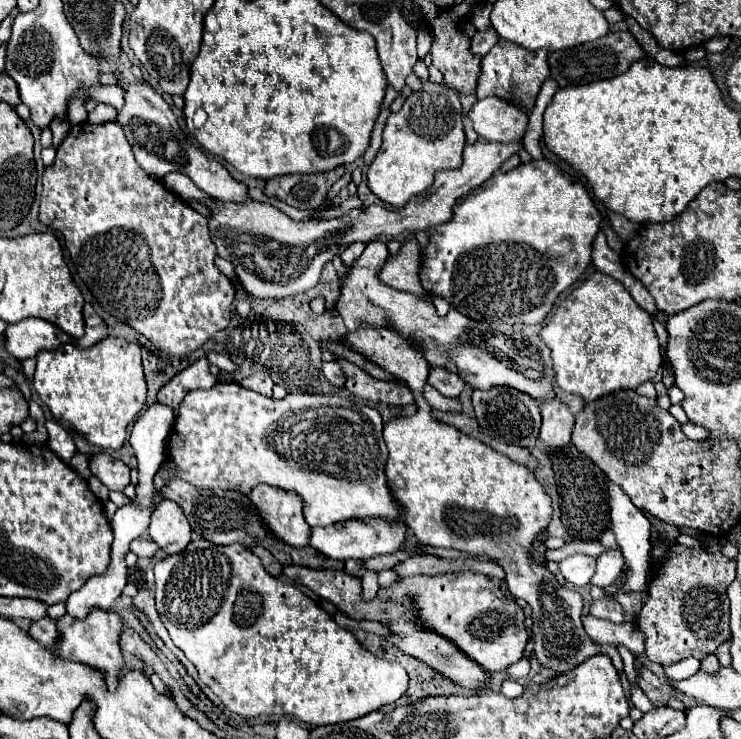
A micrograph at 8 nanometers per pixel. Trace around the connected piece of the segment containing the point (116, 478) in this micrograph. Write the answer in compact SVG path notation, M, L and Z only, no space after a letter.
M104 452L90 454L88 468L96 478L102 480L108 490L122 490L130 482L130 468L122 460L112 458Z

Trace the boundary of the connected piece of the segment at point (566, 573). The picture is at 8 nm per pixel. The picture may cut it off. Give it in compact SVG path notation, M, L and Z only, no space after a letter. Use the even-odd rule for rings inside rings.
M574 554L560 562L560 572L566 578L566 582L574 586L586 586L590 584L596 572L596 558L588 554Z

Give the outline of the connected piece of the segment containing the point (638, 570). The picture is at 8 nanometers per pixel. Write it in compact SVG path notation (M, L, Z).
M608 482L610 486L610 518L612 518L612 532L616 534L616 542L622 548L622 554L626 558L628 564L628 576L622 582L620 590L622 592L636 592L636 590L646 590L648 586L648 574L650 574L650 566L648 566L648 552L652 548L650 544L650 522L648 518L642 514L640 508L636 508L630 498L620 490L620 486Z

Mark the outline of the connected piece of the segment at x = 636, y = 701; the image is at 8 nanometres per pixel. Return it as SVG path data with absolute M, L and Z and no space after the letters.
M630 684L631 686L631 701L633 705L646 713L652 711L656 706L645 696L638 684Z

